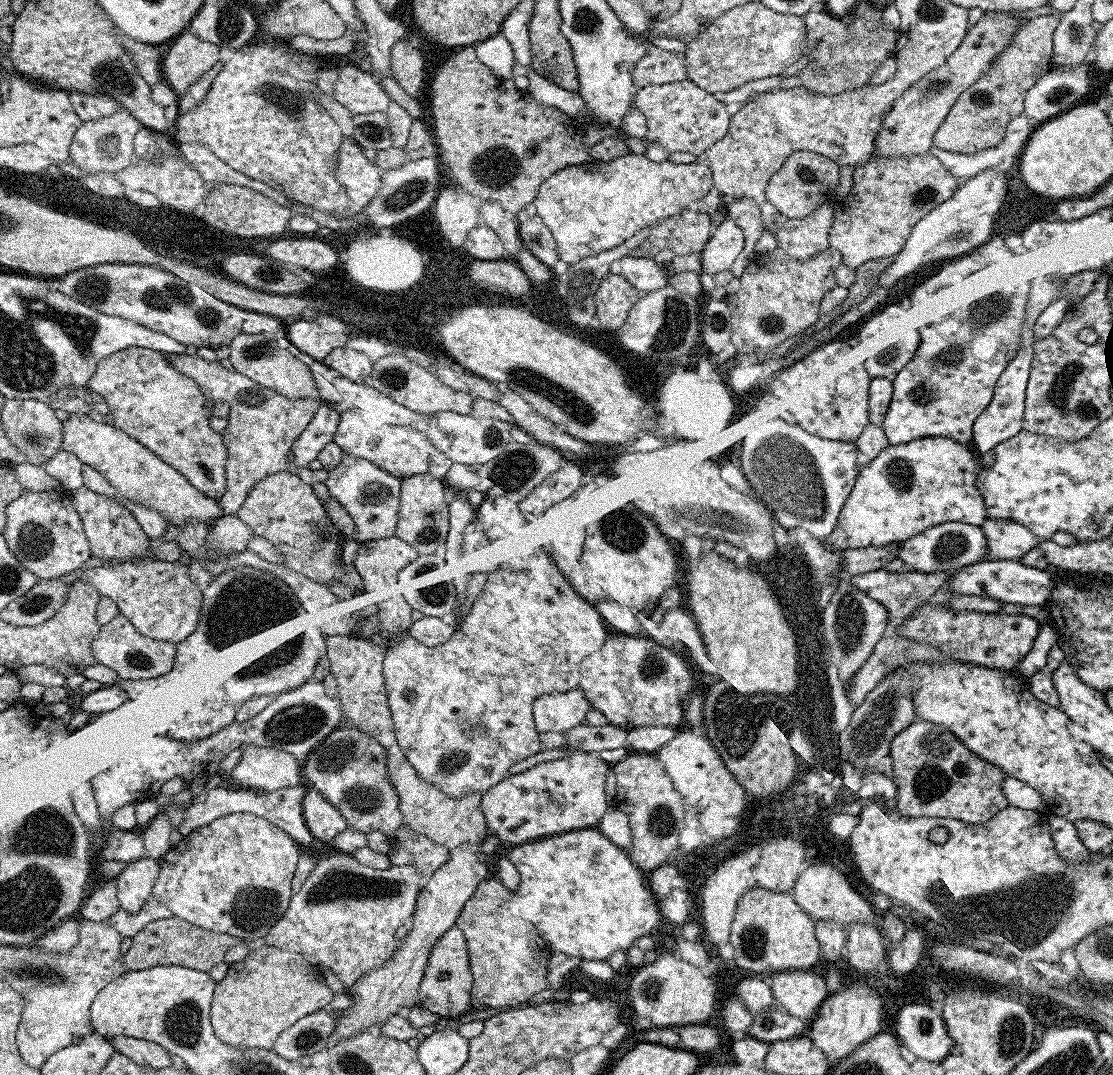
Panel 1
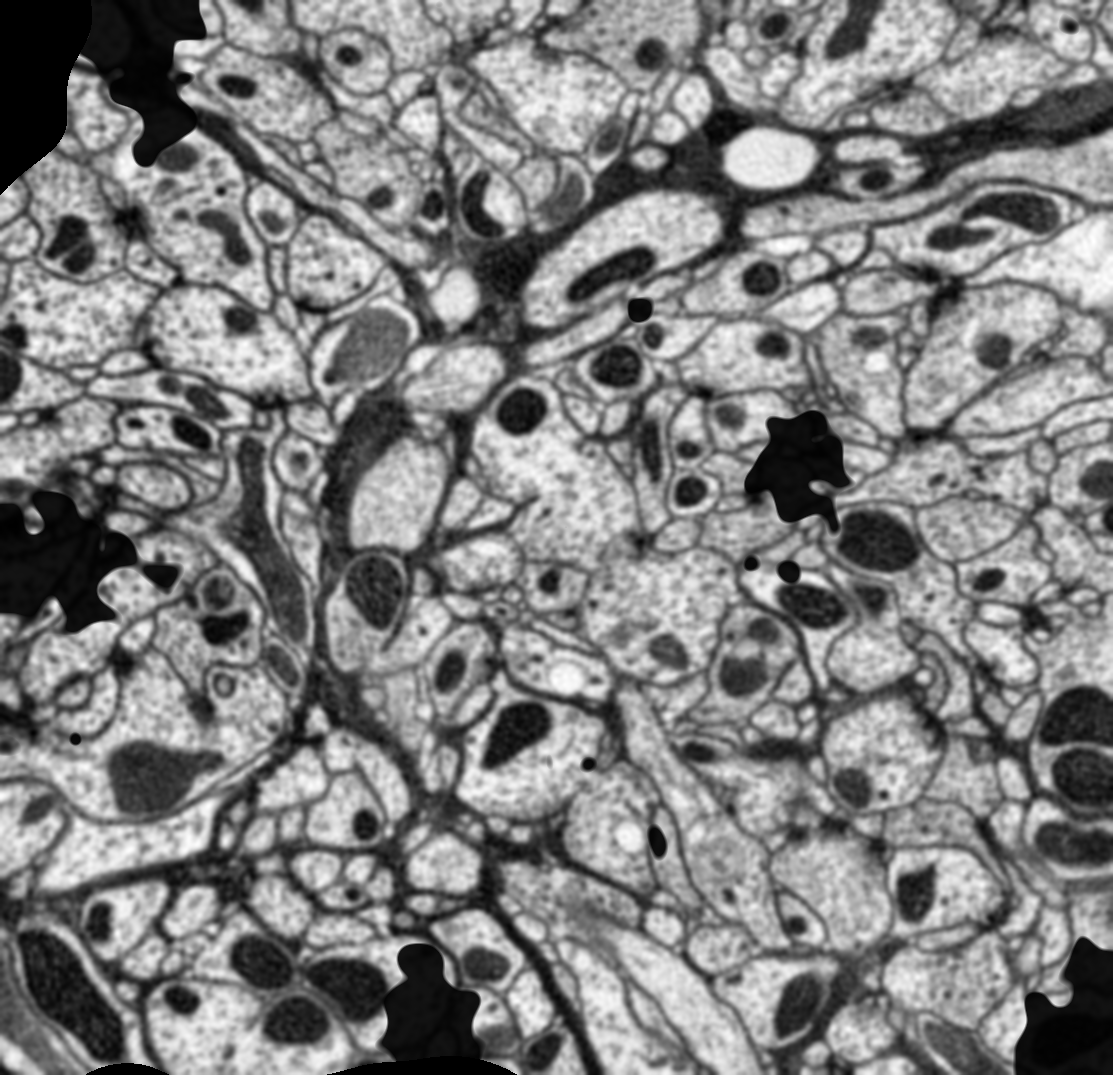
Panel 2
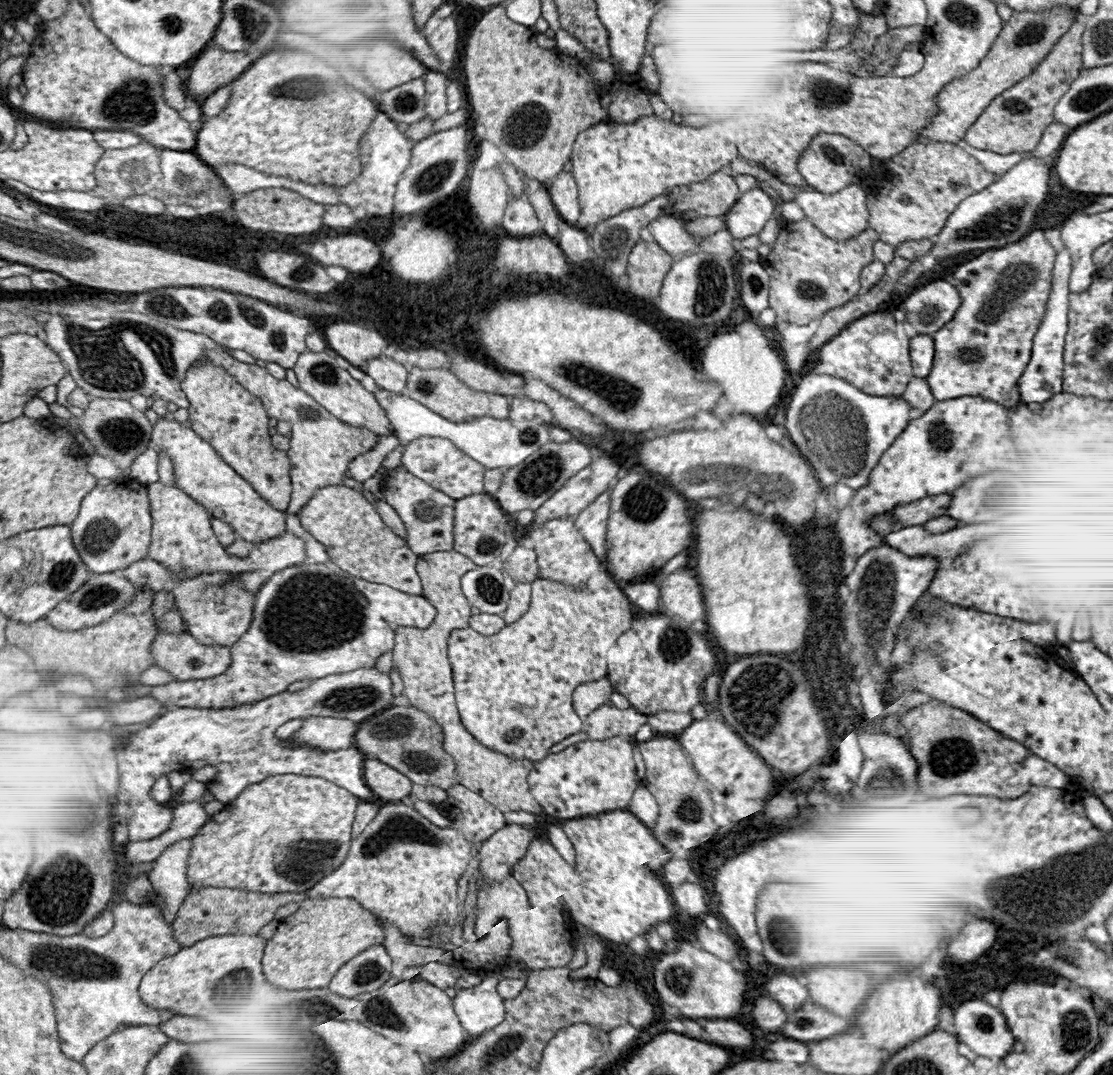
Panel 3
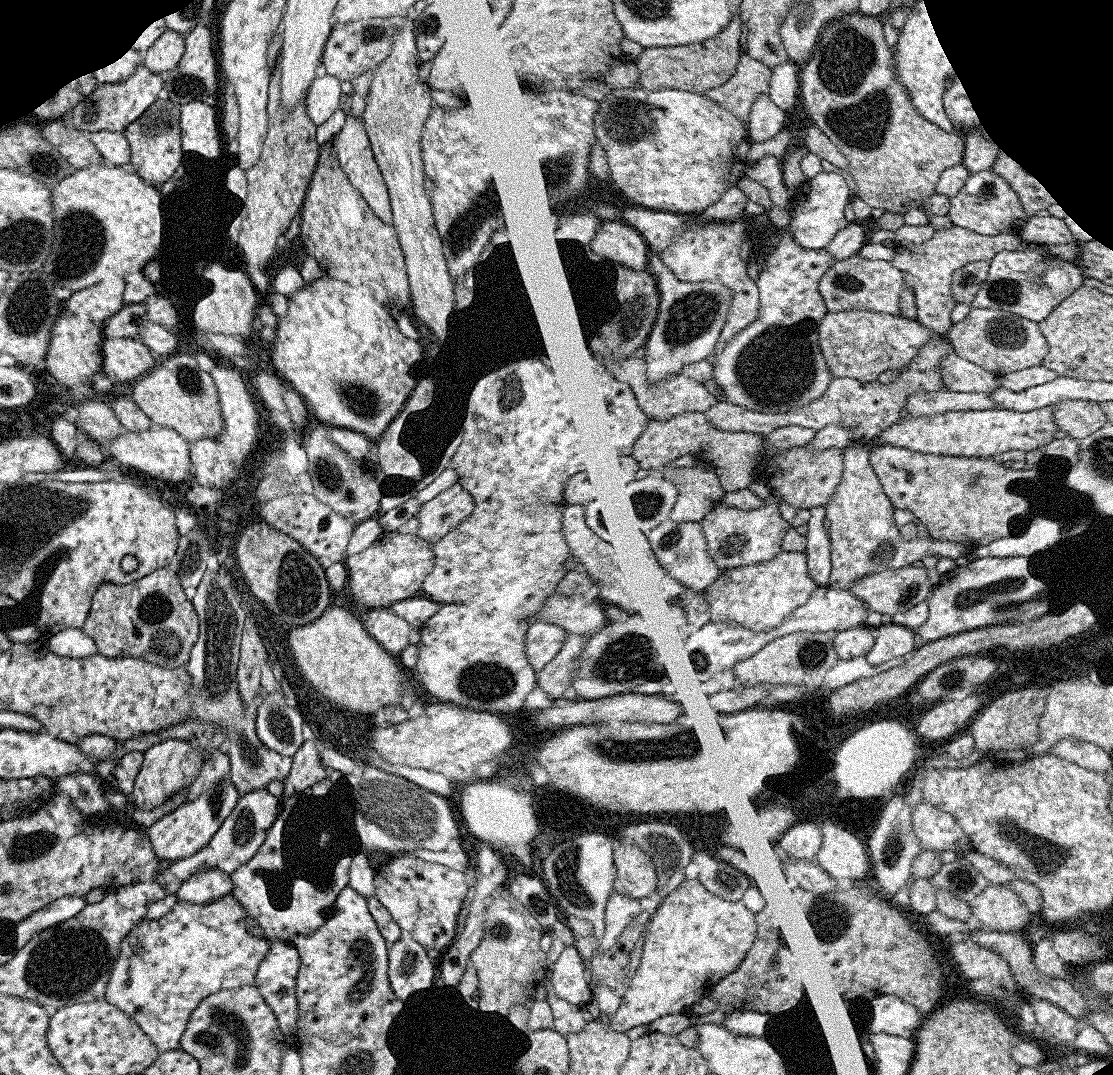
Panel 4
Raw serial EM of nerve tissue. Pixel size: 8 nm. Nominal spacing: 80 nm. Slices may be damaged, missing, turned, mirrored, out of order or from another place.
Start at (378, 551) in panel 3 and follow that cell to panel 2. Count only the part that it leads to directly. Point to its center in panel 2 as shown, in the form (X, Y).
(847, 428)

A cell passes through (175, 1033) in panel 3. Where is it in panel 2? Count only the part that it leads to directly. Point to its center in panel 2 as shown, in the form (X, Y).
(940, 940)

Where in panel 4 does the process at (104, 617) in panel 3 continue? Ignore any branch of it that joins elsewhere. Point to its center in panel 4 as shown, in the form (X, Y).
(966, 278)

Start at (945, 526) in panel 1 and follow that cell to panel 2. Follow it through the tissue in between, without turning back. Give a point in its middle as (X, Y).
(192, 393)

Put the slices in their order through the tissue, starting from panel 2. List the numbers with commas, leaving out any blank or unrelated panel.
2, 4, 1, 3

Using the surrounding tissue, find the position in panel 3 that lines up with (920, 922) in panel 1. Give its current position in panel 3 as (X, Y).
(977, 920)

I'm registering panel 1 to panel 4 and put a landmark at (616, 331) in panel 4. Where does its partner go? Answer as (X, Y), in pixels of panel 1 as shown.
(367, 748)

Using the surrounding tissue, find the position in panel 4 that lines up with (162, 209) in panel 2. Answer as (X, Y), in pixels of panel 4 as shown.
(321, 1024)

